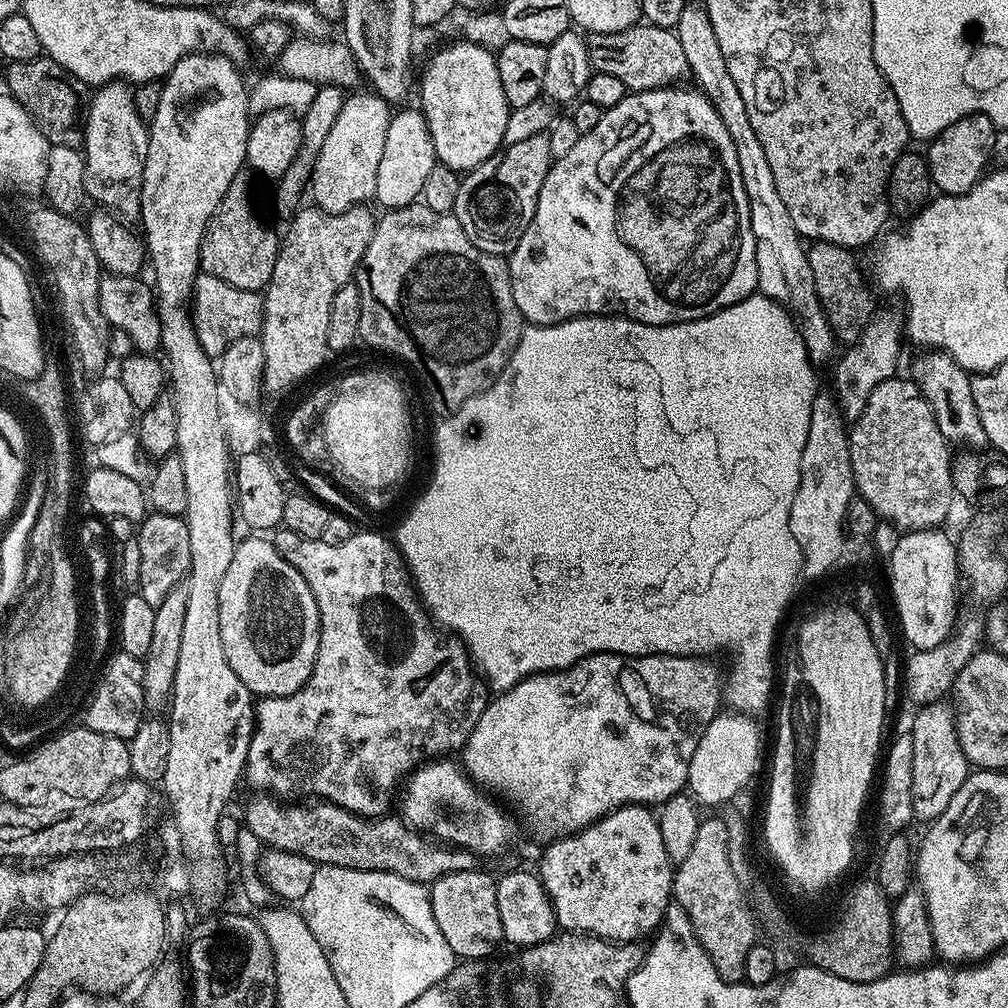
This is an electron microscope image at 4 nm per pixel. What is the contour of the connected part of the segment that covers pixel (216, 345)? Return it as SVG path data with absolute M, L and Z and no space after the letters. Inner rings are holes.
M200 272L192 287L190 315L192 325L198 336L198 342L207 356L219 358L230 342L243 336L254 336L260 331L264 301L260 292L238 290L222 278Z

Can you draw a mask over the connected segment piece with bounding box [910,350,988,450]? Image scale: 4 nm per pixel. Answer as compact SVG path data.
M928 350L912 364L911 379L920 387L920 393L930 402L930 410L934 410L934 418L938 422L938 430L942 430L949 445L965 444L968 450L980 450L988 444L986 430L982 430L982 422L978 418L978 406L974 406L972 393L972 376L960 363L946 352Z

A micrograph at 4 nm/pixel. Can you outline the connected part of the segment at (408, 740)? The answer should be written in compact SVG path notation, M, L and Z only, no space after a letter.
M281 527L275 533L274 543L278 554L282 554L282 558L286 558L286 562L290 562L290 566L294 566L294 570L298 570L298 574L302 574L302 578L306 578L306 582L314 594L314 602L318 606L318 614L320 615L320 641L318 642L318 654L314 662L314 670L308 681L298 691L289 696L265 696L255 701L254 727L248 747L248 757L244 763L243 779L246 784L248 780L252 790L260 794L277 798L329 800L331 804L342 806L347 812L353 812L356 816L383 817L387 813L384 811L387 810L388 803L392 800L392 791L395 790L396 783L398 783L398 788L401 781L417 765L429 758L442 758L447 754L459 753L463 749L478 722L478 718L484 713L486 696L483 696L483 692L486 692L485 685L478 679L474 665L468 659L468 649L460 643L459 639L449 638L434 627L433 621L420 602L420 597L416 595L412 578L408 574L408 566L404 563L404 558L400 555L399 549L389 537L387 540L380 532L356 530L353 531L349 540L344 540L341 544L331 544L322 538L319 540L302 538L291 532L289 528Z

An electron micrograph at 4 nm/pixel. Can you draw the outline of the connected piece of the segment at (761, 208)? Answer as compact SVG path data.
M689 2L678 18L678 26L674 30L678 42L682 42L682 51L686 54L688 71L695 87L704 93L704 97L711 102L714 110L726 125L738 153L738 164L742 170L743 185L746 186L748 202L751 206L751 229L755 238L755 264L757 289L765 296L779 301L789 311L797 322L803 345L813 365L829 362L833 359L836 347L835 333L828 316L821 306L816 294L814 272L803 239L793 218L790 217L785 202L778 192L774 181L774 172L770 162L766 159L766 152L758 140L750 123L750 116L746 113L746 104L730 70L726 67L726 60L718 47L718 38L714 38L714 26L710 26L710 18L706 14L703 3Z

